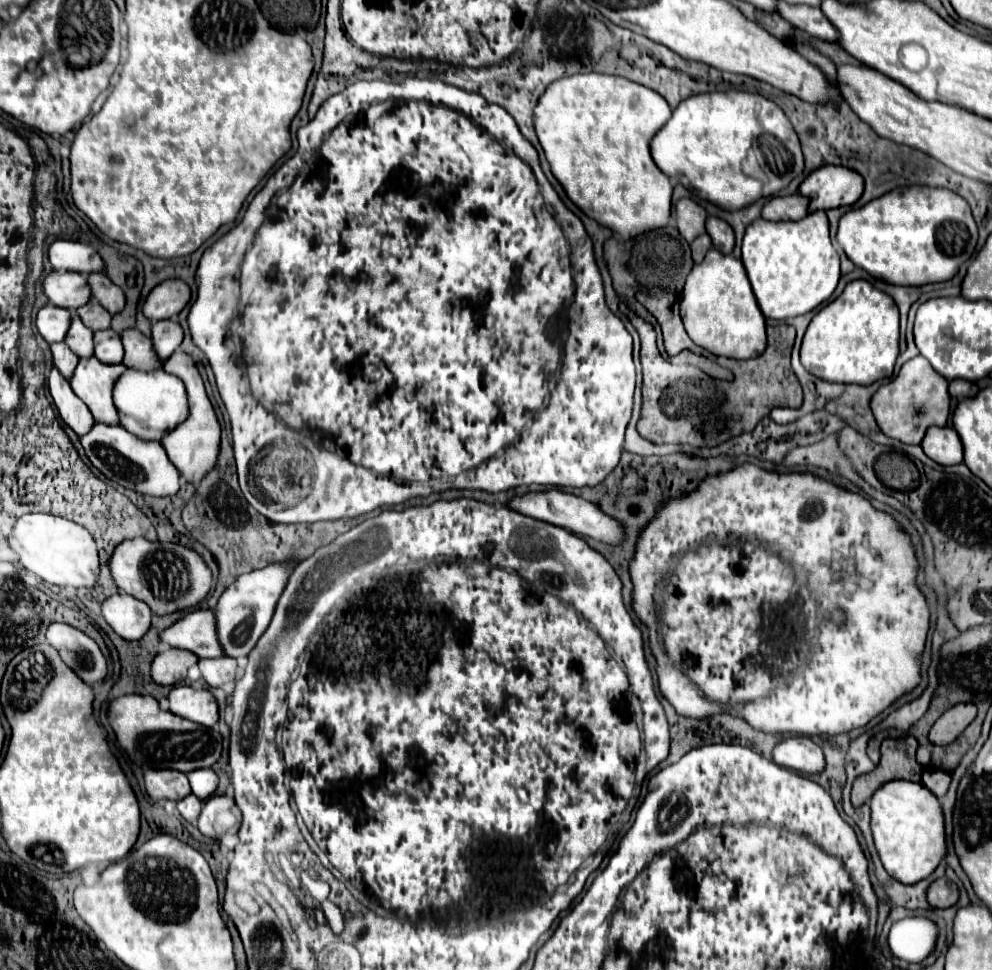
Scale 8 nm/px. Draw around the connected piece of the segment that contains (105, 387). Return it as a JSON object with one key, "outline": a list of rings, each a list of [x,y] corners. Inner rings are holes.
{"outline":[[[96,357],[80,359],[76,373],[70,381],[76,395],[88,405],[94,419],[106,425],[118,425],[118,411],[112,403],[112,389],[126,367],[120,365],[106,365]]]}

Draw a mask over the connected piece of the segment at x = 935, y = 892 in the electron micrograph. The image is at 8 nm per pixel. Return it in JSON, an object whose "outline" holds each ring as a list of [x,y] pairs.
{"outline":[[[948,877],[936,879],[936,881],[930,885],[930,889],[928,889],[928,903],[930,903],[932,907],[938,907],[938,909],[956,905],[958,897],[960,897],[958,887],[956,887]]]}

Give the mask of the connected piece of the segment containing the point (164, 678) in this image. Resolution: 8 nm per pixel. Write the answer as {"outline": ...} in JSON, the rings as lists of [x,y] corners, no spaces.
{"outline":[[[168,647],[156,655],[152,663],[152,679],[158,685],[176,685],[186,679],[186,671],[196,665],[198,659],[192,651],[180,651],[176,647]]]}

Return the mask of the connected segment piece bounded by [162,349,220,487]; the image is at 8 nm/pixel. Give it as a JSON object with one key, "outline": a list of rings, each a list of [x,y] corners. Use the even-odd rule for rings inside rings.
{"outline":[[[174,351],[170,359],[166,359],[164,363],[164,371],[168,371],[170,375],[176,375],[184,381],[186,385],[186,393],[188,393],[188,401],[190,401],[190,417],[180,423],[174,431],[170,431],[164,439],[162,439],[162,447],[166,449],[168,459],[178,467],[180,475],[192,483],[194,487],[200,485],[200,479],[212,469],[216,467],[216,459],[220,453],[220,425],[214,413],[214,407],[206,395],[202,377],[198,373],[196,361],[192,359],[192,355],[184,353],[184,351]]]}

